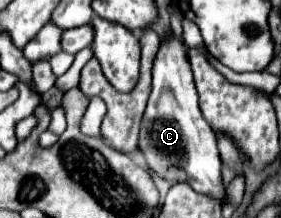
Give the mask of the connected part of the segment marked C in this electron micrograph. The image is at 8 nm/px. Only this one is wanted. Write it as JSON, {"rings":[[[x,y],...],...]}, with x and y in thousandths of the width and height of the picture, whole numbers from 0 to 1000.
{"rings":[[[616,170],[573,197],[544,289],[544,417],[502,555],[495,683],[509,693],[523,757],[559,803],[601,821],[609,839],[665,830],[708,885],[801,913],[765,601],[744,564],[730,564],[730,546],[715,546],[680,298],[651,206]]]}

